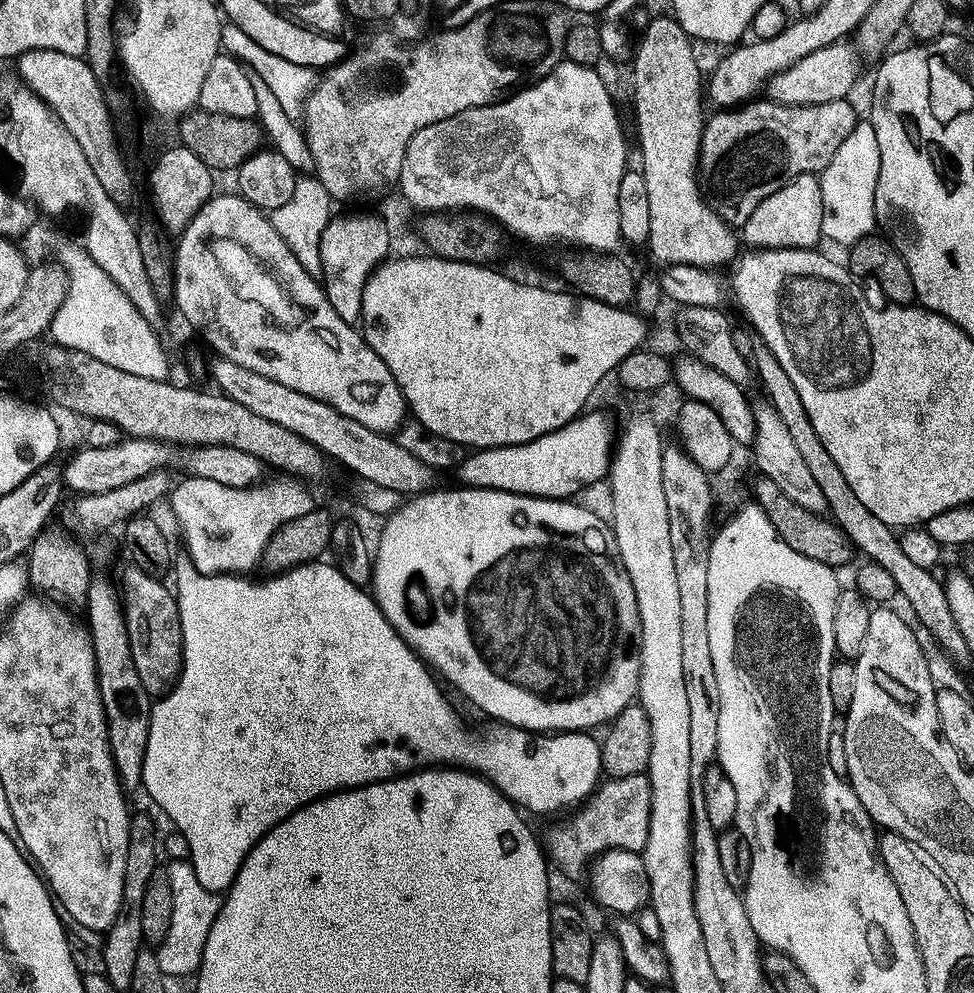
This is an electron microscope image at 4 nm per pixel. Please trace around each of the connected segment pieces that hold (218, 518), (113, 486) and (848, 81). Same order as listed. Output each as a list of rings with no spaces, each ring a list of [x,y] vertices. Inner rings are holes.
[[[184,478],[171,489],[170,503],[179,520],[186,555],[202,574],[248,574],[261,563],[263,550],[276,528],[296,518],[300,508],[264,504],[264,492],[231,488],[213,480]]]
[[[124,438],[119,444],[106,446],[105,449],[94,449],[89,446],[82,447],[81,452],[76,452],[63,465],[63,487],[70,490],[73,488],[76,494],[88,493],[90,495],[100,495],[103,492],[117,490],[120,486],[142,478],[156,469],[167,469],[168,463],[172,460],[173,445],[161,444],[159,440],[138,440],[135,438]]]
[[[837,42],[830,46],[822,46],[822,50],[806,54],[806,58],[794,62],[794,66],[773,76],[766,85],[767,99],[776,104],[790,106],[810,106],[843,100],[849,95],[848,91],[855,86],[856,79],[860,76],[856,60],[858,61],[858,53],[851,43]]]

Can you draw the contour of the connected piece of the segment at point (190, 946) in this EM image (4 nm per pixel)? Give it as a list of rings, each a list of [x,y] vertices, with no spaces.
[[[187,859],[174,861],[172,865],[167,865],[166,871],[174,894],[174,914],[170,914],[170,930],[166,930],[166,938],[155,949],[155,954],[165,977],[191,977],[200,970],[206,938],[210,938],[210,926],[214,926],[214,918],[218,918],[220,913],[222,896],[219,892],[206,890],[206,886],[198,882],[198,874],[194,874]]]

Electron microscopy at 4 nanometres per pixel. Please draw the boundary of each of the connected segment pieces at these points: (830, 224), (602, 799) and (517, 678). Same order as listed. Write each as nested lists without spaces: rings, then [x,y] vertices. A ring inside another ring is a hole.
[[[858,122],[838,154],[819,173],[822,186],[822,236],[825,241],[833,240],[836,244],[851,246],[864,236],[873,235],[877,227],[874,214],[874,190],[878,182],[880,155],[878,154],[878,137],[874,135],[871,122]]]
[[[644,774],[605,779],[596,791],[569,815],[573,815],[569,820],[560,820],[549,826],[548,833],[542,836],[547,859],[555,867],[557,864],[570,879],[576,880],[579,876],[581,879],[592,861],[606,850],[617,848],[643,853],[650,830],[651,793],[650,782]]]
[[[448,488],[445,492],[429,490],[413,495],[405,499],[401,507],[383,521],[384,529],[380,532],[380,541],[374,544],[370,592],[390,626],[394,626],[394,630],[421,660],[435,669],[441,677],[444,675],[474,707],[481,708],[501,725],[527,728],[529,732],[537,734],[552,734],[557,730],[596,730],[592,728],[615,720],[618,713],[638,696],[636,687],[640,677],[640,619],[638,598],[634,598],[634,586],[630,586],[630,574],[626,574],[622,566],[616,536],[609,521],[576,504],[580,502],[515,496],[489,488],[456,488]]]

